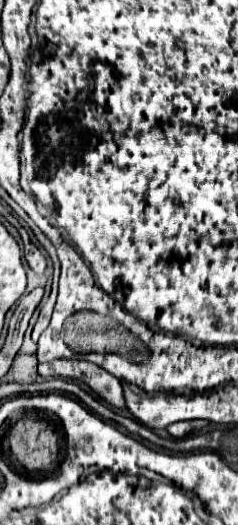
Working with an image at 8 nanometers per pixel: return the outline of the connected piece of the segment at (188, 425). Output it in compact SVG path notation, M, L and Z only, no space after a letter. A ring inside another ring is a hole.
M175 422L175 424L171 424L167 428L167 432L171 436L175 436L175 438L185 438L185 436L189 436L193 432L193 422Z

